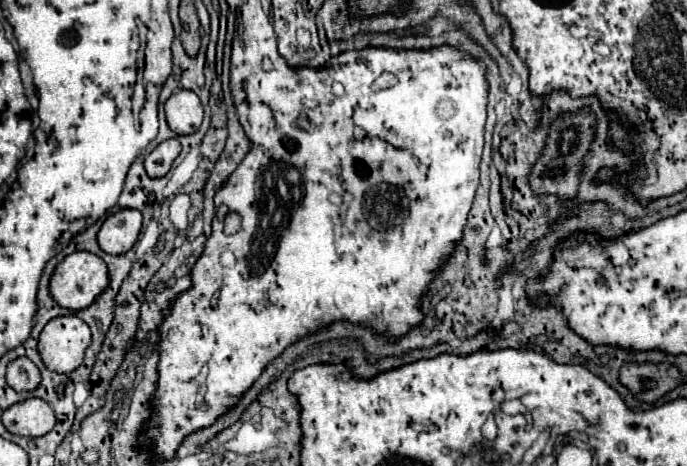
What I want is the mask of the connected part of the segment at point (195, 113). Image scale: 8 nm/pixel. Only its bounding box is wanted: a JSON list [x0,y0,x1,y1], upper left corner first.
[164,90,202,134]

